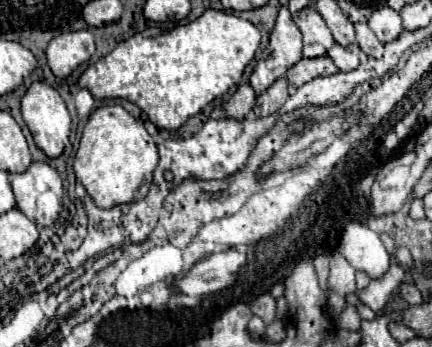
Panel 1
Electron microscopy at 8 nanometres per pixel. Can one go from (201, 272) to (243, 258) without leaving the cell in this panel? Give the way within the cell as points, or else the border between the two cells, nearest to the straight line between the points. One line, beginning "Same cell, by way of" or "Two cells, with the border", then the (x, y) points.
Same cell, by way of (221, 263)

